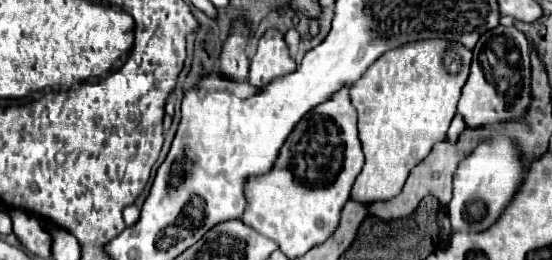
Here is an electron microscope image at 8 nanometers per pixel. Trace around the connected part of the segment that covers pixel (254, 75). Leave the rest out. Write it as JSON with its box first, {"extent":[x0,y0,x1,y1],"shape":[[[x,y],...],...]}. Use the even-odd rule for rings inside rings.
{"extent":[249,29,295,89],"shape":[[[269,29],[261,41],[259,47],[251,59],[249,67],[249,83],[257,89],[269,85],[277,77],[283,77],[287,73],[295,71],[295,61],[289,55],[287,43],[283,41],[283,35],[275,29]]]}

